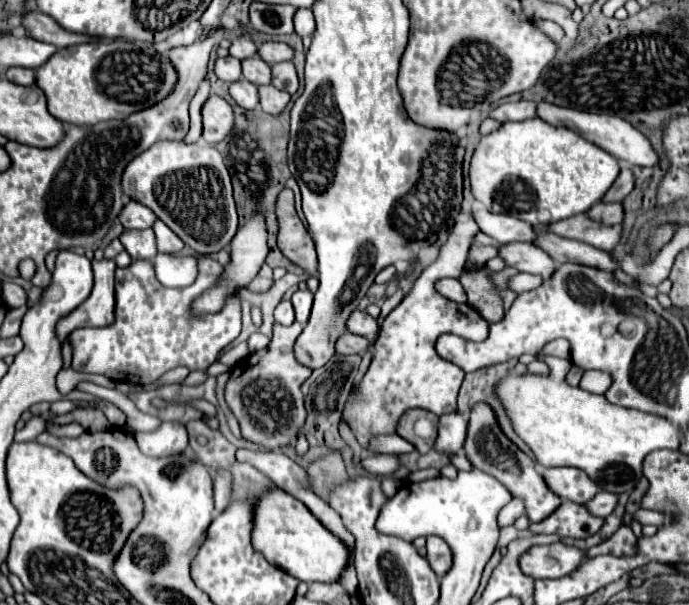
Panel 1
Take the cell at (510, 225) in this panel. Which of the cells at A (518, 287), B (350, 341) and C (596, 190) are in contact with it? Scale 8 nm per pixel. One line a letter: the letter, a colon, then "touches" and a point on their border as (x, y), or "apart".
A: apart
B: apart
C: touches (506, 214)

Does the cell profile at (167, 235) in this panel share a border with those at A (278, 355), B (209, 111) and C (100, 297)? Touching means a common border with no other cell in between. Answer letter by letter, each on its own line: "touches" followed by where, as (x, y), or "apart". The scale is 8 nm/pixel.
A: apart
B: apart
C: apart

